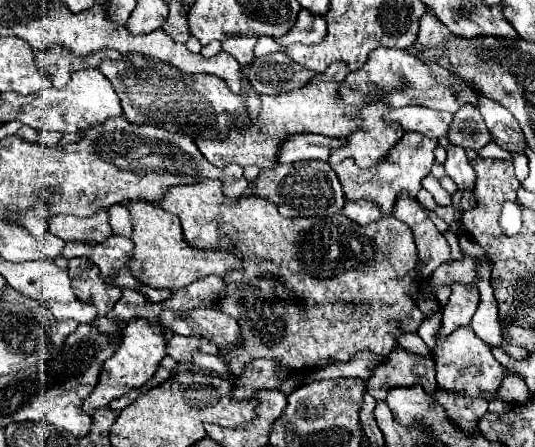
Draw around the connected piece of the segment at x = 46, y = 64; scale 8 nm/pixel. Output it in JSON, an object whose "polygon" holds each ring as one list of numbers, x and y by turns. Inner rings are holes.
{"polygon":[[54,44,50,48,36,52,36,64,42,70,42,74,52,82,54,88,62,88,66,86,74,70,90,68,90,66,96,68,104,58,120,58,120,56,122,54,116,50,98,50,88,56,78,56,68,48]]}

